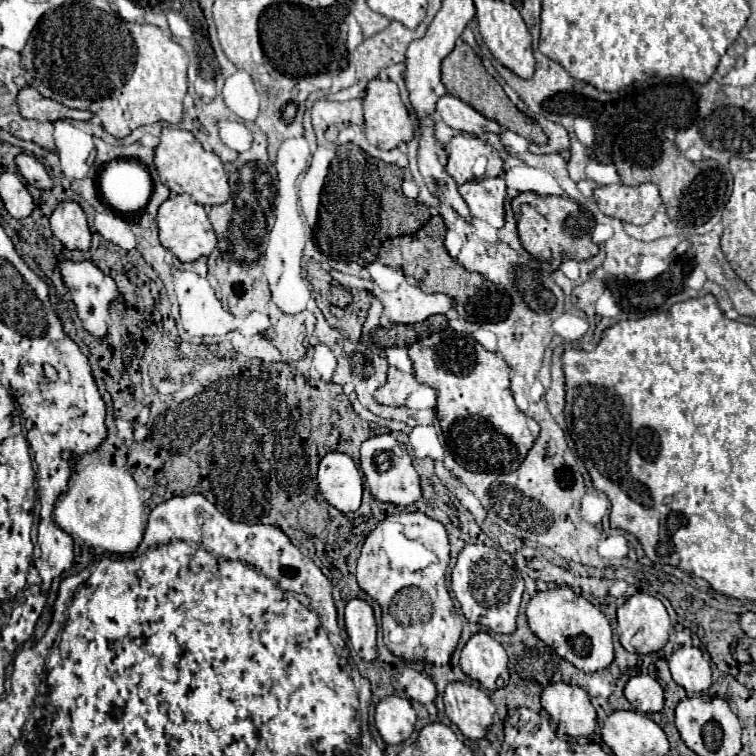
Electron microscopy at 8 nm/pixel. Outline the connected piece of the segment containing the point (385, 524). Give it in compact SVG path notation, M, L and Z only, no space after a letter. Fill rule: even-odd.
M400 513L390 515L366 537L358 559L358 585L382 607L382 631L386 647L404 661L428 661L432 665L444 665L450 661L460 633L462 619L454 617L454 601L446 587L446 569L450 559L450 543L442 523L426 517L424 513Z

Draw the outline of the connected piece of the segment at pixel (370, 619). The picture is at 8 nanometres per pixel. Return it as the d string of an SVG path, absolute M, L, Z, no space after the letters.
M352 599L346 605L346 633L352 649L364 659L376 659L376 619L370 603L362 599Z

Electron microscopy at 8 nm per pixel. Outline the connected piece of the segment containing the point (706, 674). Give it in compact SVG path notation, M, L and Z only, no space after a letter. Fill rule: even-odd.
M680 647L670 657L669 669L674 683L690 693L700 693L712 685L710 663L698 647Z

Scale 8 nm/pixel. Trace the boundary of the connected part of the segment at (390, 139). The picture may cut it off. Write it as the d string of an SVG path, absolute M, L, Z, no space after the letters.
M372 79L366 87L364 97L364 119L366 119L366 137L372 145L380 149L394 149L400 143L408 143L414 137L414 125L410 121L408 109L400 99L398 85L394 81Z

